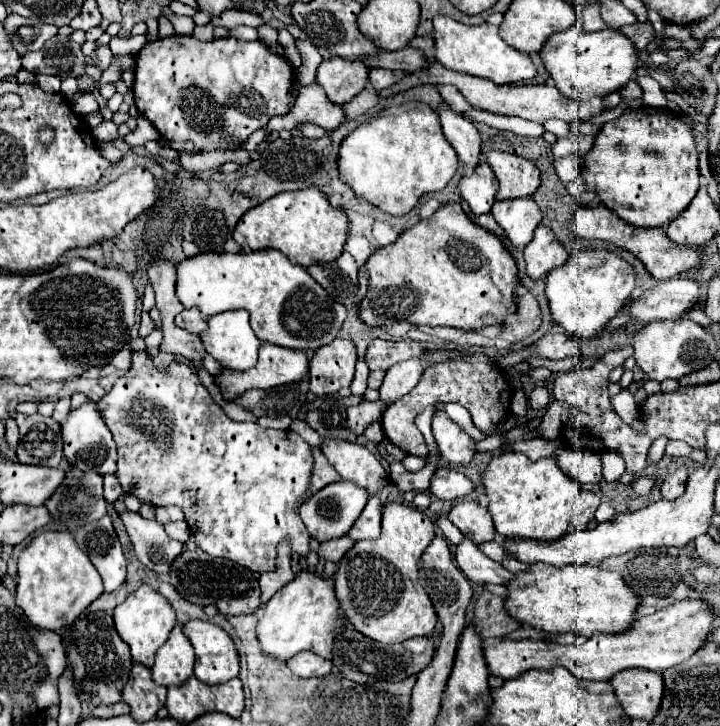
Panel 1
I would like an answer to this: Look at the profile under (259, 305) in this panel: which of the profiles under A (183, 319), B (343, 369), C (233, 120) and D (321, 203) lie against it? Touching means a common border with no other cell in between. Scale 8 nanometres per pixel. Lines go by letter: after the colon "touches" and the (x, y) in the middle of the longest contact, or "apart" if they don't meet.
A: touches (198, 311)
B: touches (325, 345)
C: apart
D: touches (279, 251)

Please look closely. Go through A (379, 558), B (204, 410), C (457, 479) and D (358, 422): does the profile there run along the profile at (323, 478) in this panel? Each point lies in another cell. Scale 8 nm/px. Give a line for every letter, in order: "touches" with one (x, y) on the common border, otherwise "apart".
A: apart
B: touches (311, 470)
C: apart
D: apart

